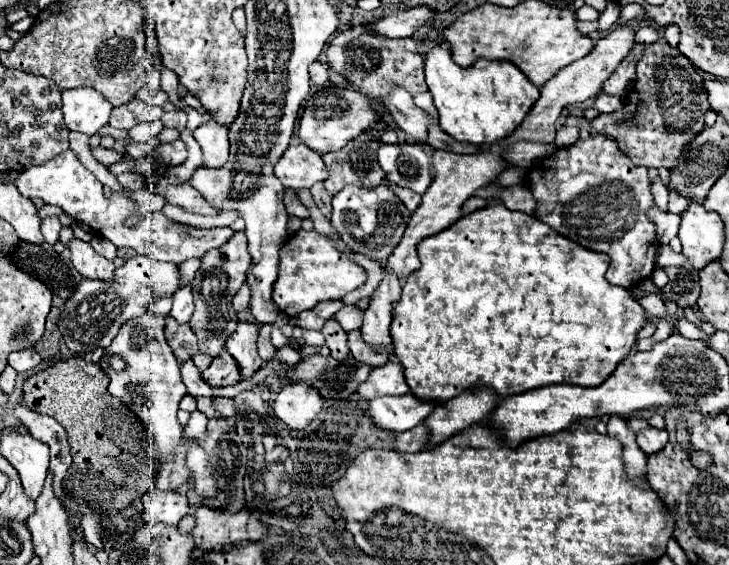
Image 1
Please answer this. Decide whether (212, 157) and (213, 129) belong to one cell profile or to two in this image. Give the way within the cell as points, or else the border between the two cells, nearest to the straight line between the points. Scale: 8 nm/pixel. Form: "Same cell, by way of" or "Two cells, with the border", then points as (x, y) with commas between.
Same cell, by way of (208, 143)

